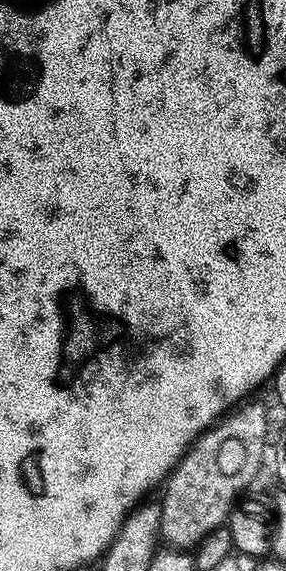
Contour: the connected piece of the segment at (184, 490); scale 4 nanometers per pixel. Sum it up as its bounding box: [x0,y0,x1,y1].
[159,398,270,551]

